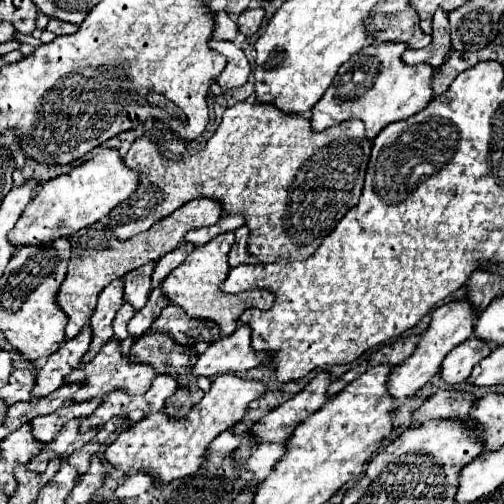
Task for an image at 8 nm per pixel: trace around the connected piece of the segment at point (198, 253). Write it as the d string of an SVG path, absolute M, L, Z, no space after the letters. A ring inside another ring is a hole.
M233 231L217 235L209 243L195 247L187 255L187 259L177 269L173 269L161 283L161 289L171 299L171 303L181 305L183 311L191 317L213 319L215 323L219 323L225 335L231 335L235 331L237 321L247 307L269 309L275 303L275 291L271 289L251 289L245 293L235 293L235 295L221 291L221 283L227 279L227 273L229 273L227 255L229 255L231 245L233 245Z

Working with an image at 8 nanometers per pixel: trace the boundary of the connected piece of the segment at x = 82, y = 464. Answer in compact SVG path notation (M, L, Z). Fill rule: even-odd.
M95 437L95 439L89 441L83 449L75 451L73 455L69 455L67 461L69 461L79 473L85 473L85 471L89 469L89 465L91 465L91 457L101 449L101 445L103 445L103 441L101 441L99 437Z

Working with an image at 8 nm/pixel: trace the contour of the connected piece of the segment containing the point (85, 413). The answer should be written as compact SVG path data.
M89 399L87 403L67 403L61 405L57 411L49 413L49 415L41 415L33 419L33 435L35 439L49 443L57 437L57 433L61 431L61 427L75 417L89 417L99 405L103 403L103 399Z

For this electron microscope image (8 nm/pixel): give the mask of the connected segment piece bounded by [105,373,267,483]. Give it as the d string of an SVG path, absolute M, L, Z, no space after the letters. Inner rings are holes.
M231 373L217 375L211 383L209 393L197 405L191 407L187 417L173 419L163 411L143 417L141 421L125 429L107 447L105 459L123 473L129 473L131 469L149 469L149 473L155 475L155 479L161 483L169 483L173 479L193 475L205 463L205 453L209 443L225 429L231 429L235 423L239 423L249 403L265 395L265 391L267 389L263 381L241 379Z

